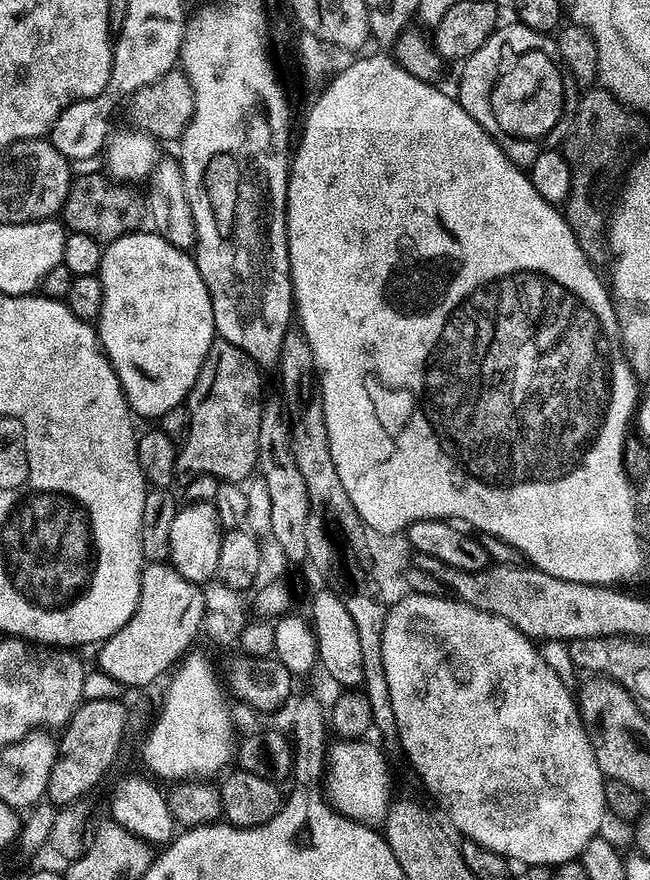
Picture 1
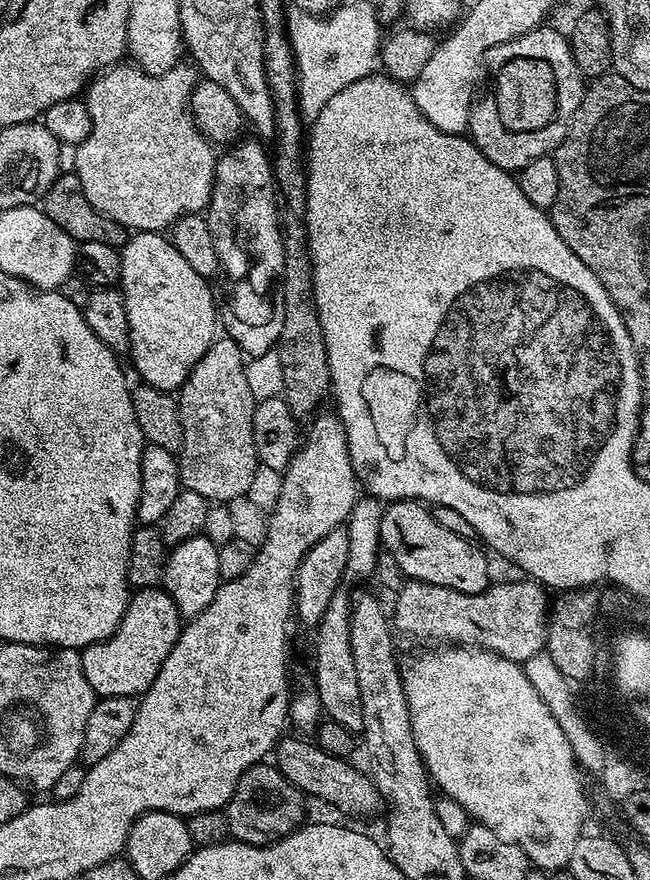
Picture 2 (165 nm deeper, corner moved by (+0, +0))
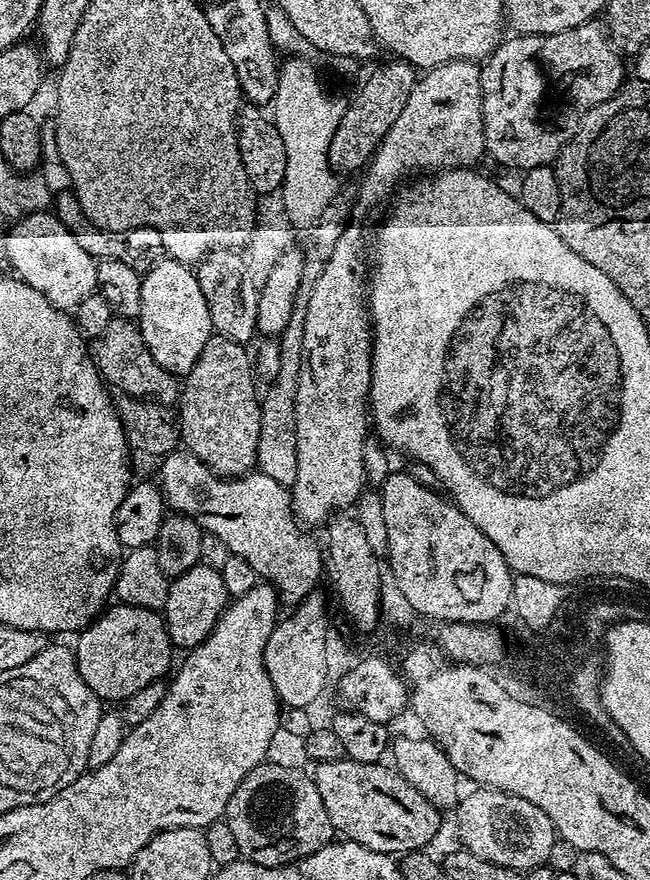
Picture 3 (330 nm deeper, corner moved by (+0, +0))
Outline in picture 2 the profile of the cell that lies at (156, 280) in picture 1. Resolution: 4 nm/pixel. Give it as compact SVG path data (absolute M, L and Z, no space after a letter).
M137 231L120 249L119 289L126 302L128 323L128 352L132 364L143 383L159 393L175 393L190 375L195 364L204 357L206 350L213 347L212 335L218 328L218 304L212 301L209 281L178 254L171 239L160 232Z

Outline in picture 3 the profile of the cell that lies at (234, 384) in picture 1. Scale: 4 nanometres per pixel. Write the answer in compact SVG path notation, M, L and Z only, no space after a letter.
M214 334L202 346L202 354L185 375L178 394L176 412L183 445L200 463L225 479L247 475L255 467L257 438L263 428L261 401L254 386L254 360L248 350L243 344Z

